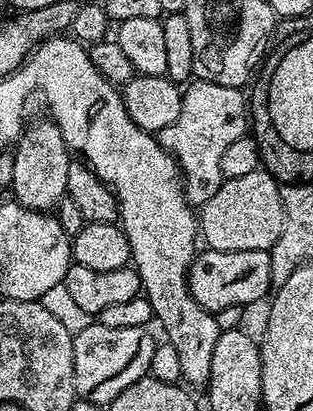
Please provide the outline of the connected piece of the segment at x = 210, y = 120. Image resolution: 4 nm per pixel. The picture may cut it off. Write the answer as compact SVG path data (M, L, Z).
M191 82L182 91L180 117L176 117L172 125L164 125L164 129L156 132L158 144L178 163L186 189L186 200L191 205L207 203L212 193L220 189L224 181L220 169L224 149L228 149L232 141L248 131L248 99L239 88L197 82Z

